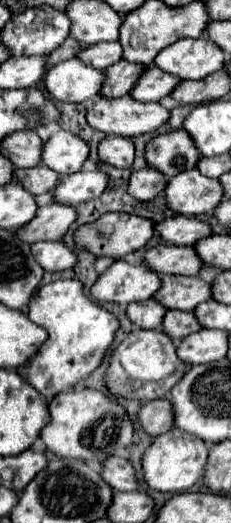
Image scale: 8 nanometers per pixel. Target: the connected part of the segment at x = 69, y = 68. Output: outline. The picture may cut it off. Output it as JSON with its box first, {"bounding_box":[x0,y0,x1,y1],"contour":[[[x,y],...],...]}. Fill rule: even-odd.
{"bounding_box":[45,58,105,102],"contour":[[[79,58],[59,62],[49,68],[45,86],[61,102],[87,102],[99,96],[105,84],[105,72],[85,66]]]}

